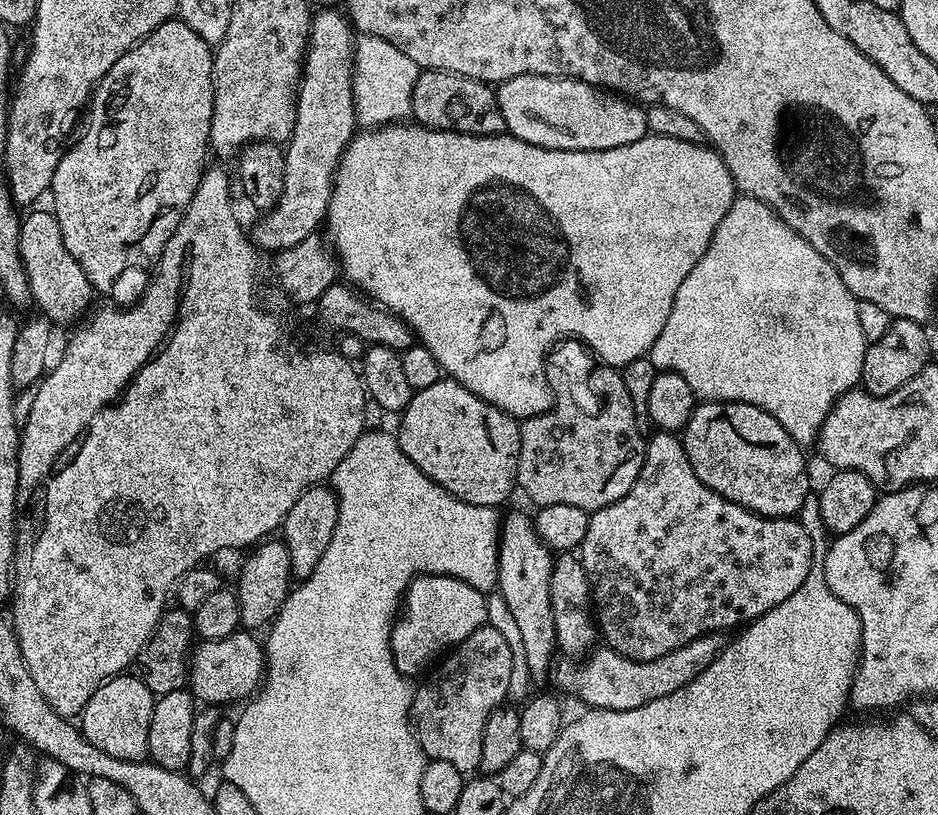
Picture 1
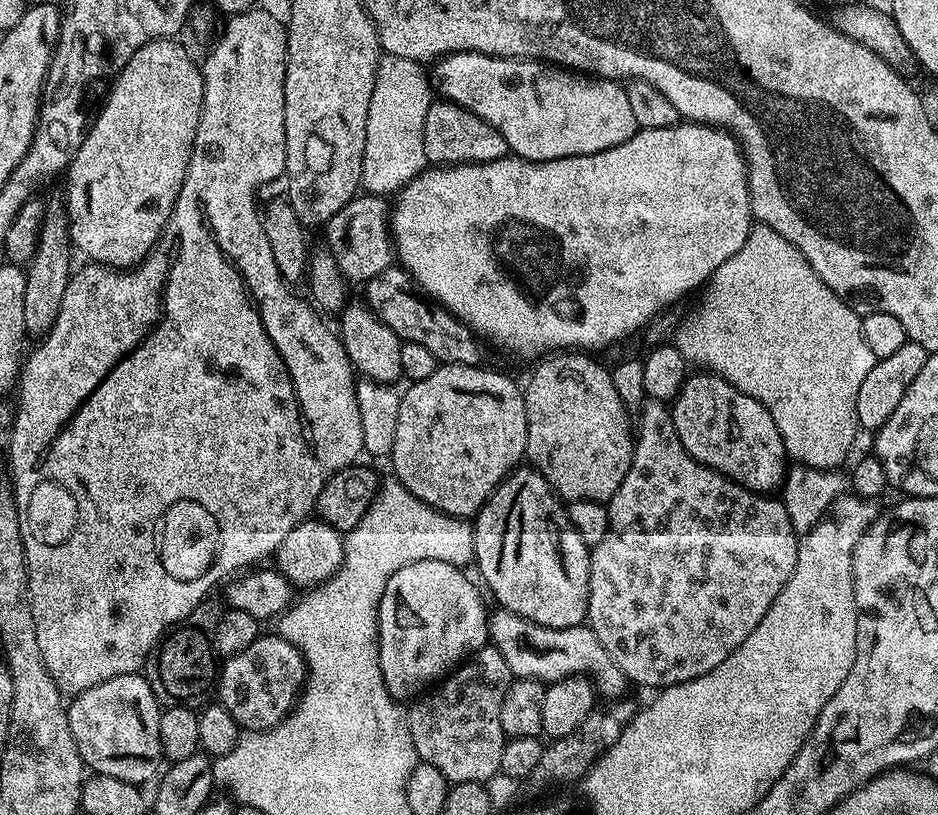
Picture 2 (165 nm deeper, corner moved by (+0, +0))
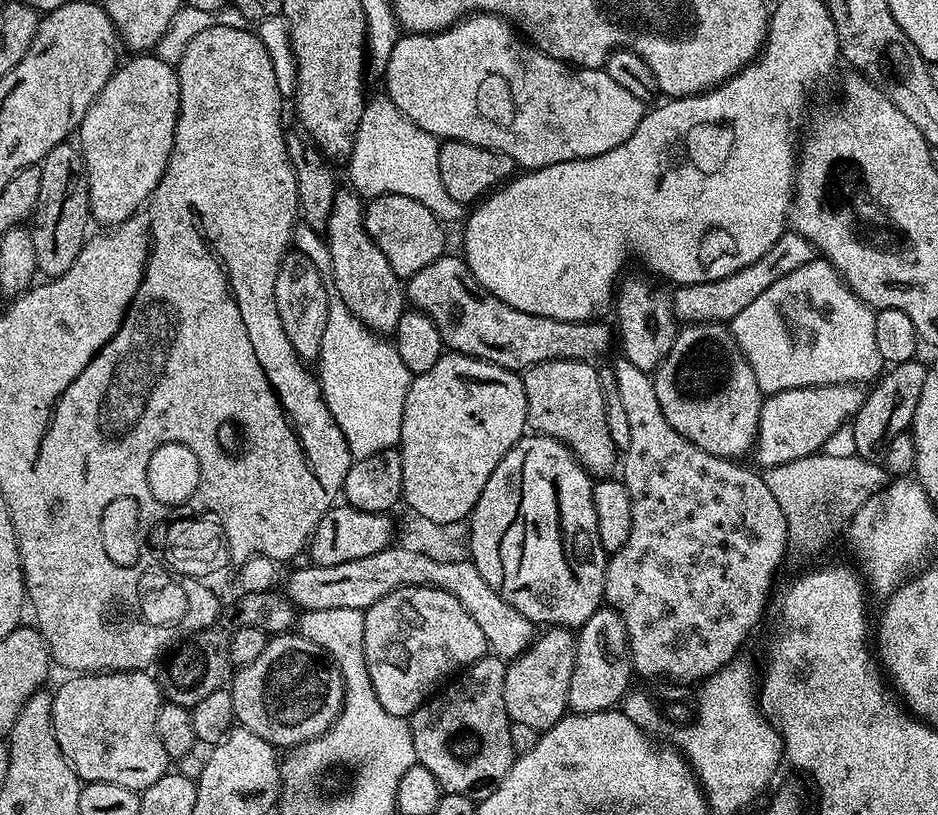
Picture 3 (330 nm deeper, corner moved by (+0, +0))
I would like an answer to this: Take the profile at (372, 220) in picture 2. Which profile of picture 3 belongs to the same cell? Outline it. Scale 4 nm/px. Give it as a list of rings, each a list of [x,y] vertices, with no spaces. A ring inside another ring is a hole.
[[[402,194],[374,196],[367,201],[364,210],[364,225],[368,237],[378,246],[390,262],[394,274],[407,278],[418,274],[422,266],[430,266],[438,257],[445,255],[445,225],[422,202],[406,198]]]

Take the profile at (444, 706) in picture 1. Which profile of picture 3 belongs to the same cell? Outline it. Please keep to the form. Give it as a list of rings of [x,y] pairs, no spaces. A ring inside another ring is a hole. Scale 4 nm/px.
[[[487,654],[463,669],[447,687],[412,713],[410,723],[417,761],[438,778],[444,792],[483,798],[506,778],[514,753],[506,698],[502,694],[505,678],[505,661]]]

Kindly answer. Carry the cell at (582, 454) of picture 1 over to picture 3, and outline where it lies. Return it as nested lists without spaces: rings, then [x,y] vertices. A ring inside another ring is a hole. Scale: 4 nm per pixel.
[[[551,360],[523,373],[528,407],[527,427],[533,433],[561,440],[593,478],[604,478],[618,464],[618,449],[606,426],[606,406],[595,363],[587,360]]]

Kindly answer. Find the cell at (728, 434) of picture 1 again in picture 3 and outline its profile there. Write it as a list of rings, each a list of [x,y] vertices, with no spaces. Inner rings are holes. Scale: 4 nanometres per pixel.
[[[690,324],[681,327],[670,354],[666,354],[654,373],[654,383],[658,406],[662,406],[666,422],[670,422],[670,426],[674,426],[682,438],[694,442],[694,446],[706,450],[706,454],[711,456],[744,458],[740,456],[753,451],[758,434],[758,418],[766,396],[760,391],[758,378],[754,378],[754,370],[741,354],[728,324]]]

